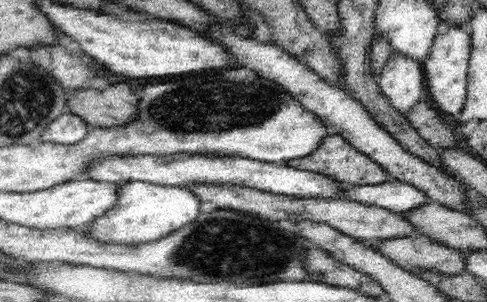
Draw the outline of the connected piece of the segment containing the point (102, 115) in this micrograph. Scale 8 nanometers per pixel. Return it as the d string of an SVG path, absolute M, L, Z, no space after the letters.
M111 84L103 90L83 88L71 93L66 108L88 126L117 127L139 115L139 98L128 84Z

